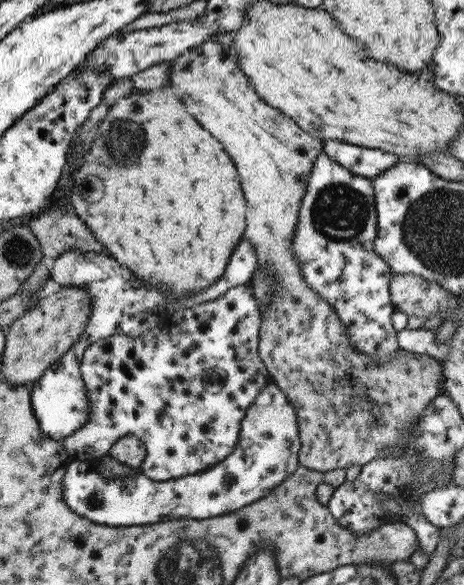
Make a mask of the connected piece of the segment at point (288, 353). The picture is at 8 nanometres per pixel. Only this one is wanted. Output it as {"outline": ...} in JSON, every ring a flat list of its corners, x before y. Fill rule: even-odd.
{"outline":[[207,41,191,47,169,62,167,82,185,105,187,113,223,145,233,165,237,163,247,209,242,238,252,248,256,269,269,273,277,283,277,294,260,311,258,356,269,378,285,394,295,411,299,436,298,465,323,473,345,470,350,465,365,465,377,457,403,455,401,443,409,437,409,429,417,423,429,401,439,396,442,367,431,356,405,350,397,350,389,360,373,364,371,356,353,350,337,314,303,280,292,251,292,238,313,161,323,152,322,139,305,133,289,116,262,101,249,85,247,76,239,70,237,52,231,43,223,45]]}

